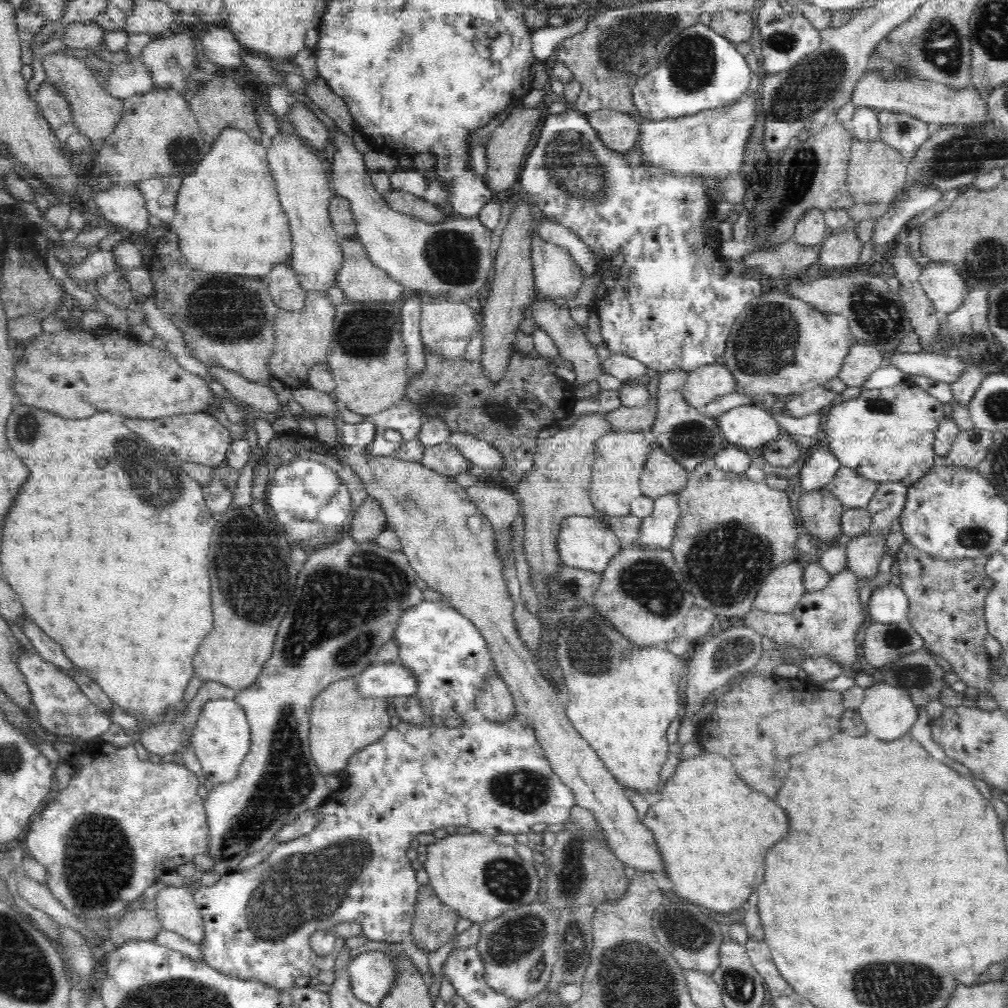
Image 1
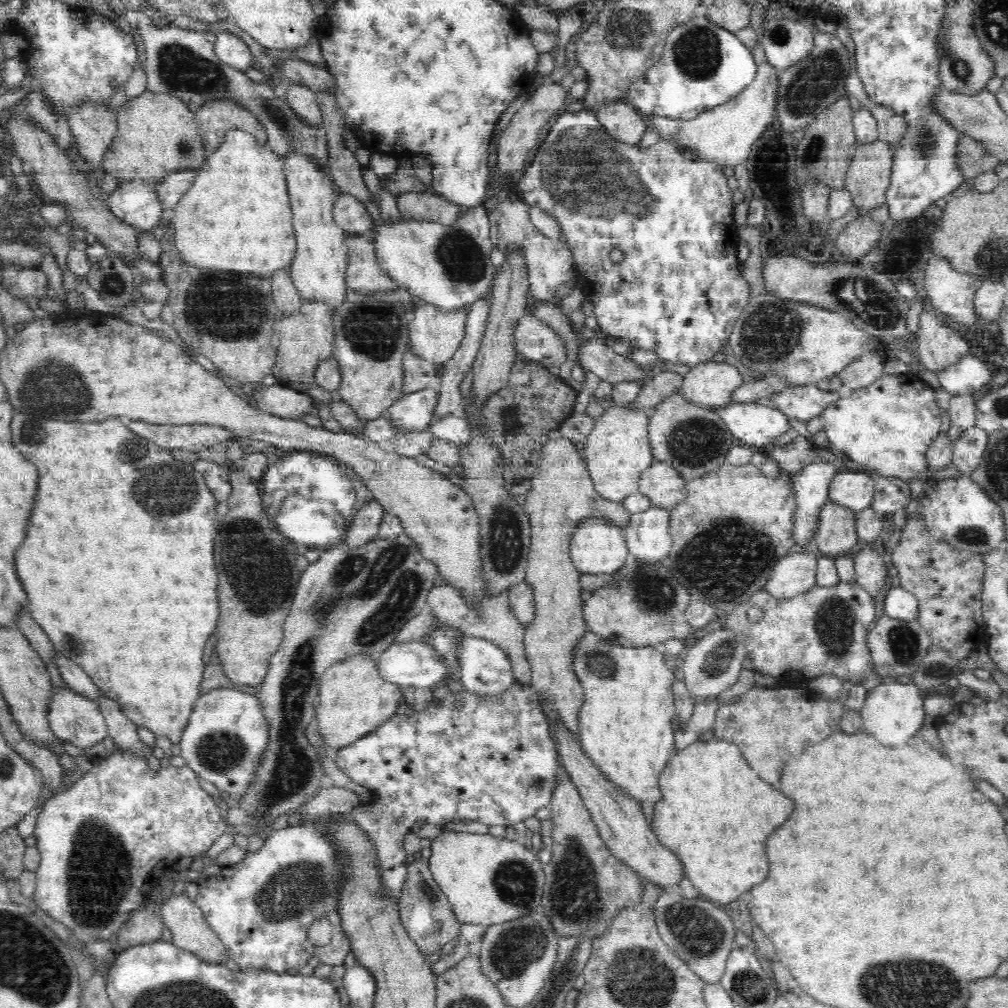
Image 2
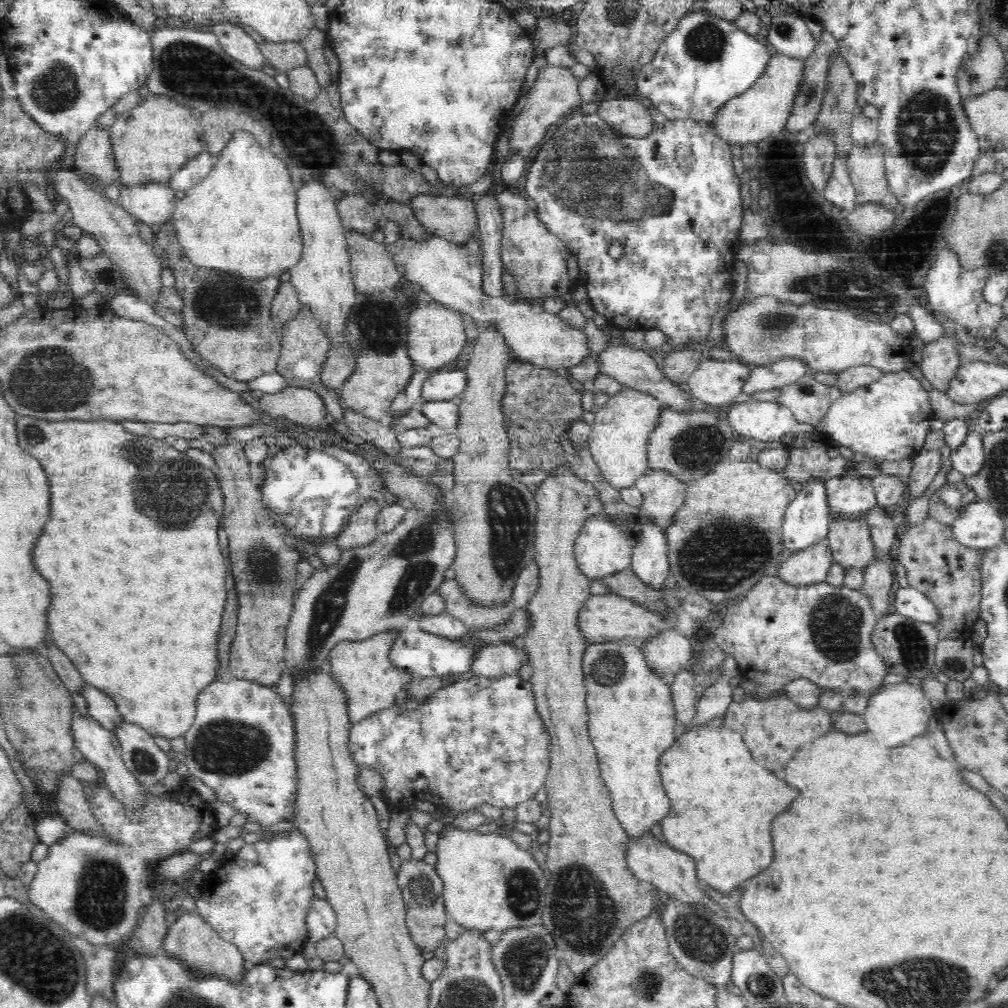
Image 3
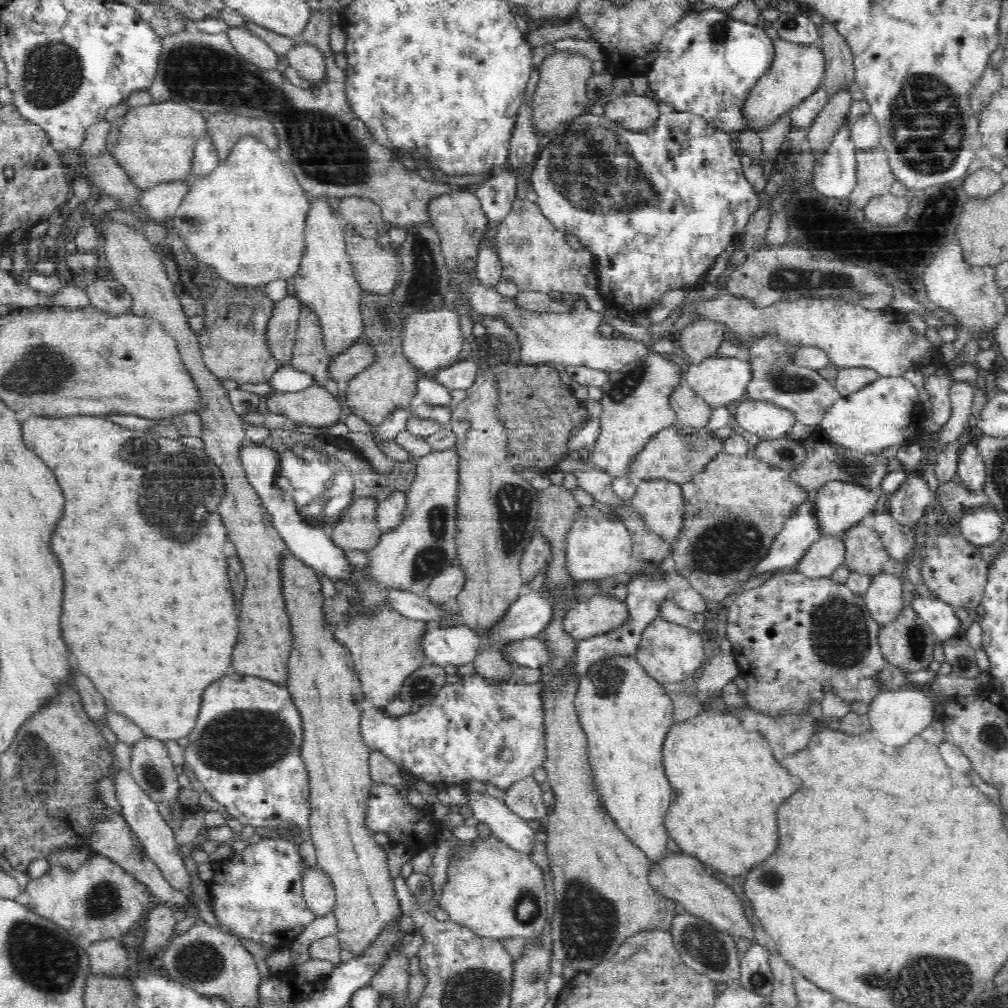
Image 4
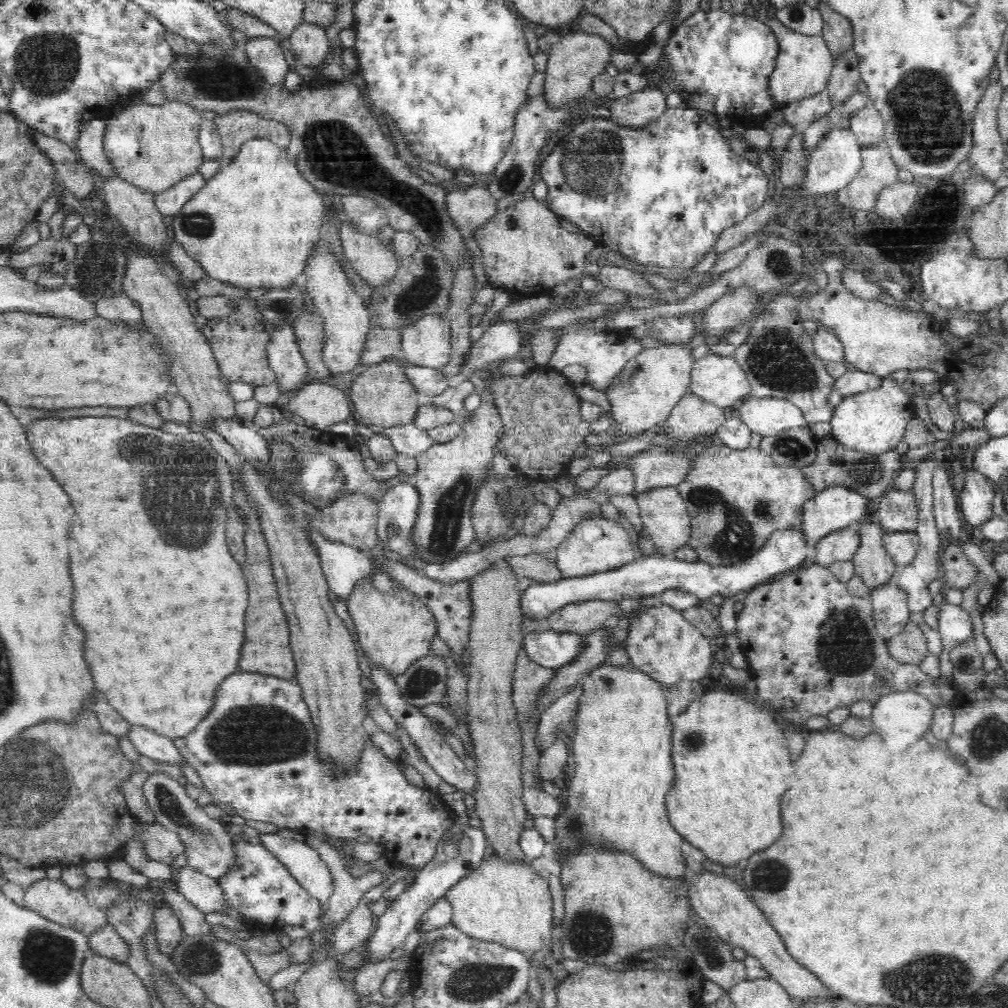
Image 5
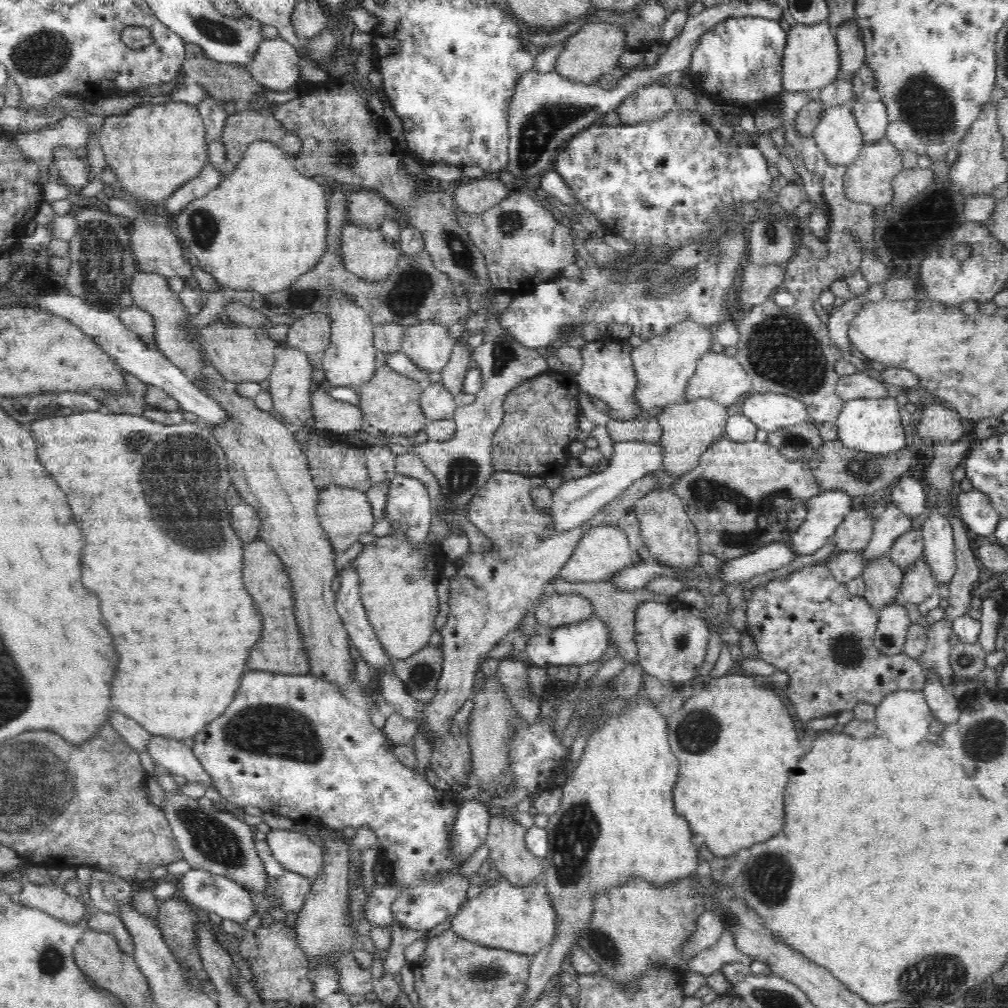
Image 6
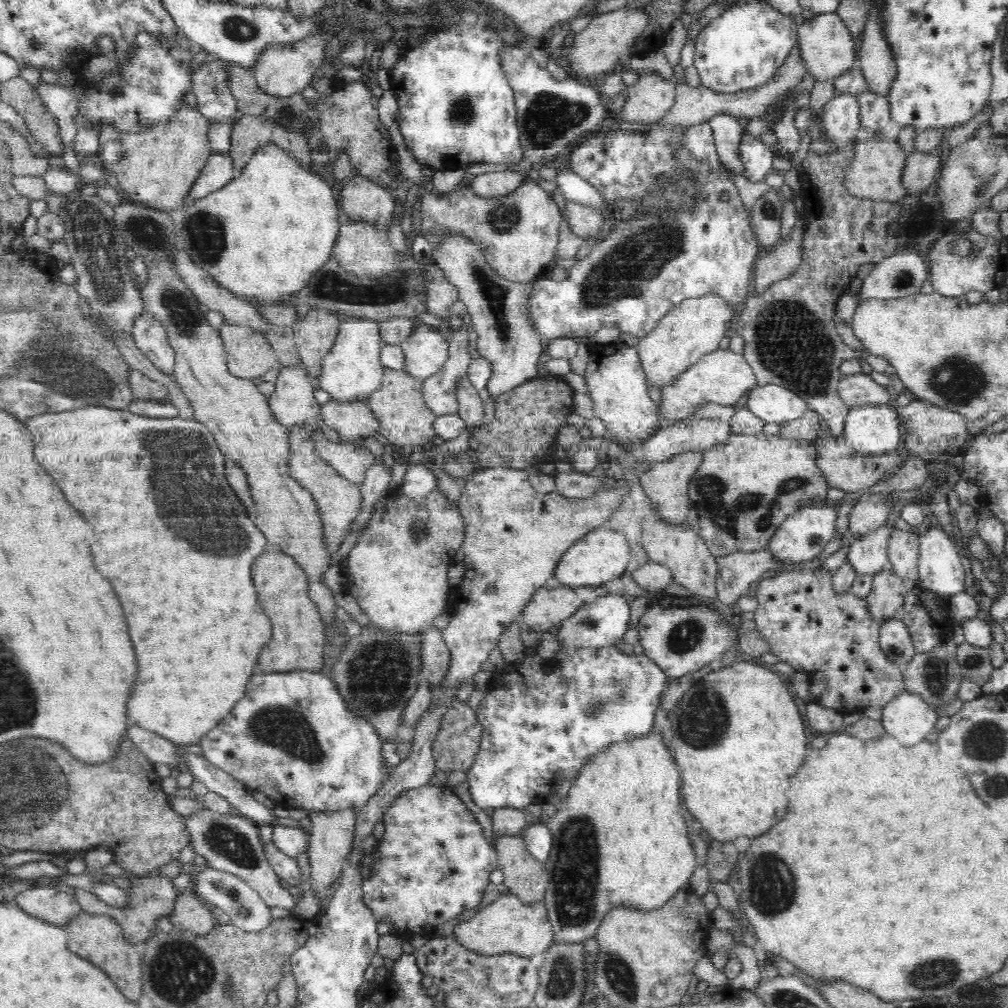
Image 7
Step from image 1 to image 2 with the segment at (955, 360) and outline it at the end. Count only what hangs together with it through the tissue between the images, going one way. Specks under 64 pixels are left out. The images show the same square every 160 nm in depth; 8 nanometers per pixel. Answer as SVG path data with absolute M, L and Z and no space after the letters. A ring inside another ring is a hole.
M974 355L963 356L962 360L946 367L945 370L935 372L943 390L951 396L970 393L978 398L990 389L992 372L984 361Z

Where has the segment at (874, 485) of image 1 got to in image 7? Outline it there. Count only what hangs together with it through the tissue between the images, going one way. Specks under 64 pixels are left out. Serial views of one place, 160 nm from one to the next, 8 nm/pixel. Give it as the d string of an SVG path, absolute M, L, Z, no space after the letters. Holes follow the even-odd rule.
M827 502L806 505L781 522L778 530L774 532L774 536L768 542L768 551L772 553L772 557L776 557L780 561L780 564L812 561L824 550L824 546L832 540L837 518L838 511L834 506L828 505Z

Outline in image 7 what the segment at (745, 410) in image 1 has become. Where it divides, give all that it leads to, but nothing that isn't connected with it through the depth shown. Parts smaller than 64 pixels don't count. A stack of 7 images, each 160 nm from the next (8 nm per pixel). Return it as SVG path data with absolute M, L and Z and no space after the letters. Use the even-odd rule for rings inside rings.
M776 384L757 385L750 391L746 402L745 407L765 423L782 425L808 411L801 396Z

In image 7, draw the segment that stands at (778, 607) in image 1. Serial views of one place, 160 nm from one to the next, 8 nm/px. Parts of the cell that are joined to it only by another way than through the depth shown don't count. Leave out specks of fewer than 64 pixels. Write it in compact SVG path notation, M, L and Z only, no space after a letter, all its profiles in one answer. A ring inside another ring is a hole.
M864 494L849 513L849 534L863 537L869 532L878 530L889 522L890 512L892 512L892 502L888 500L888 495Z

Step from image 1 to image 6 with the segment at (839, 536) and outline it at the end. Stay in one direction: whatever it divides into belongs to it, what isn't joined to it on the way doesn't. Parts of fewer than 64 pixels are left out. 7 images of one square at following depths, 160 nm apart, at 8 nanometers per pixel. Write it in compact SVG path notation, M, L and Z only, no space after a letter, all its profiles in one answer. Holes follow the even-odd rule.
M887 554L872 559L861 572L866 585L863 597L873 608L882 610L886 604L898 600L904 575L904 569L894 564Z

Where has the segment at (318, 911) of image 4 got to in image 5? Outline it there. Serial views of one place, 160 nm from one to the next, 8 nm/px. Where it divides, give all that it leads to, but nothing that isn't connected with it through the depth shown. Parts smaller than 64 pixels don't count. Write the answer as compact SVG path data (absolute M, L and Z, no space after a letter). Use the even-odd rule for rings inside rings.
M275 832L260 834L259 839L309 895L326 906L334 892L333 877L317 850L302 841L280 837Z

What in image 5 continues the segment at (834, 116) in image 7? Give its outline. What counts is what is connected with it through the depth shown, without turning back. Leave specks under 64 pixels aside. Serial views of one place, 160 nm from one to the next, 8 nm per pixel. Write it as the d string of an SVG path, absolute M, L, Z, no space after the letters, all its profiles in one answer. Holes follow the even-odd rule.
M836 129L828 132L809 158L804 186L799 188L800 197L807 199L812 195L837 194L849 186L863 166L861 148L856 136L849 129Z

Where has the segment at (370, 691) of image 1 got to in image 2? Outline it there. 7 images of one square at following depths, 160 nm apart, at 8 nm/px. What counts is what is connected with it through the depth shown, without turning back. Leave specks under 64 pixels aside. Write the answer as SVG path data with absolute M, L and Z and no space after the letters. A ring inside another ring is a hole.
M426 638L402 645L392 644L378 657L378 673L381 674L384 681L414 688L433 687L436 682L443 681L450 676L446 673L446 665L442 661L442 656L438 656L437 652L426 643Z

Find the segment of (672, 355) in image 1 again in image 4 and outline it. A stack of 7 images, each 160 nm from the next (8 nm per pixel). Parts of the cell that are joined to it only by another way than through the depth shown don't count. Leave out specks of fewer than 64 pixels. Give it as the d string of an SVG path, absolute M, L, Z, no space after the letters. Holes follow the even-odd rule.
M671 112L662 114L654 125L644 131L630 131L620 127L617 122L609 120L605 115L581 115L568 123L566 130L560 134L540 152L540 156L531 166L530 187L538 195L536 205L539 206L543 215L560 232L572 234L580 241L586 250L596 257L596 268L594 270L601 299L607 304L609 311L617 313L620 310L631 312L642 319L641 313L660 302L660 298L670 290L697 289L706 283L706 275L716 258L726 252L726 248L734 243L736 236L743 232L750 217L760 206L759 196L752 192L750 182L742 174L740 154L735 141L728 133L711 128L708 122L693 112Z

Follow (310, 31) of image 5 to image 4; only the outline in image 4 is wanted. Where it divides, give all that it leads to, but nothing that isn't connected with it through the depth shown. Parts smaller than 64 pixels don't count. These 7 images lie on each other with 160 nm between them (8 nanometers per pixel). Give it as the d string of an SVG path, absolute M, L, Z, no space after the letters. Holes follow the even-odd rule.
M299 42L288 52L287 58L289 66L304 80L308 80L310 84L321 84L326 72L325 57L317 49L317 46L310 46Z

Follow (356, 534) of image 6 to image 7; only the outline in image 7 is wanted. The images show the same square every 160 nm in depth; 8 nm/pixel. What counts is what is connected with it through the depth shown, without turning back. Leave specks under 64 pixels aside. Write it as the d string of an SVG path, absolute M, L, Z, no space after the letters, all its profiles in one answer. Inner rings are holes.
M293 428L289 431L292 431L292 434L288 432L290 475L313 496L317 504L319 518L322 521L324 545L326 545L326 550L334 553L346 540L346 536L350 534L352 524L360 514L360 508L362 508L361 485L346 480L346 477L340 476L326 461L322 460L322 457L318 456L313 440L310 442L308 432Z

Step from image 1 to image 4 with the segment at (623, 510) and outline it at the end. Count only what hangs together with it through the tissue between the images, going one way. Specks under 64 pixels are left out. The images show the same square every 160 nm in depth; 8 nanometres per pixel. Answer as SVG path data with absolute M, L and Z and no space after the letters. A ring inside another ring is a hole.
M650 352L644 358L634 360L634 362L630 362L630 364L626 364L609 374L606 384L601 388L603 397L600 402L603 412L596 421L601 425L601 429L592 446L591 460L593 464L597 464L614 479L627 475L630 462L634 460L634 456L638 456L638 452L646 446L646 442L663 428L677 424L671 396L673 388L684 383L684 370L685 367L674 355Z

